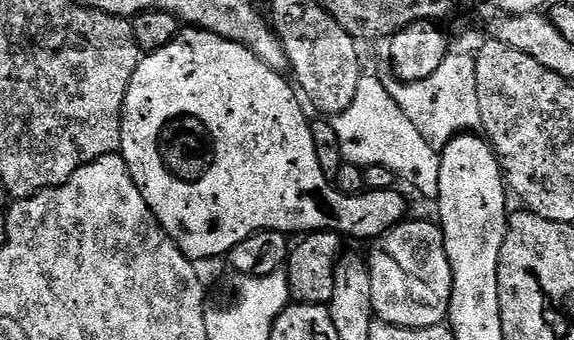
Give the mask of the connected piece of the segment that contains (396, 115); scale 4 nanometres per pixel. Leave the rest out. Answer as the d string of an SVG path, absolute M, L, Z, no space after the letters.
M362 75L358 82L358 90L355 92L355 98L351 101L351 106L343 110L338 116L332 117L333 132L337 135L337 148L345 155L345 158L357 158L353 156L385 156L385 168L389 172L394 172L401 180L406 180L411 187L417 188L421 196L426 196L429 202L436 201L439 194L439 170L440 155L438 149L431 147L411 126L411 118L399 110L395 98L389 93L386 81L381 81L377 76Z

